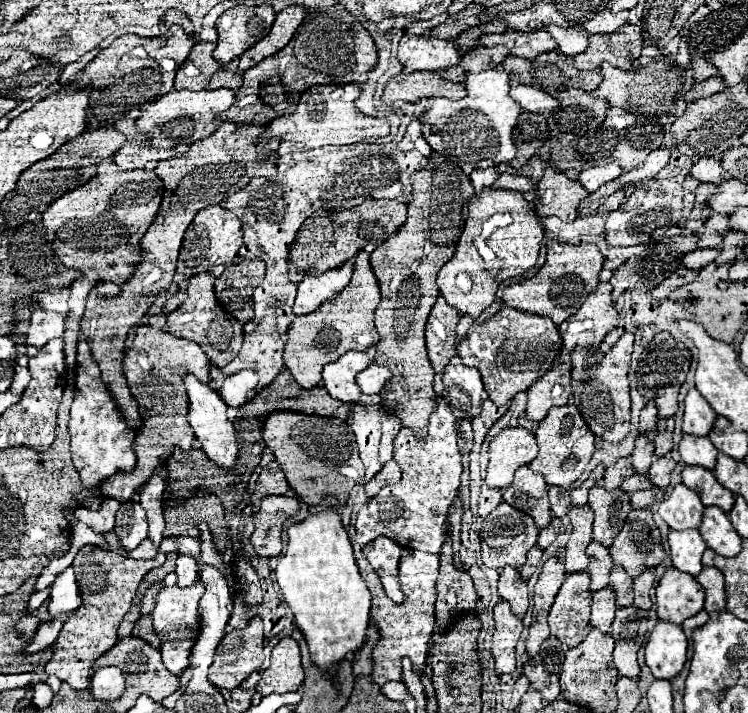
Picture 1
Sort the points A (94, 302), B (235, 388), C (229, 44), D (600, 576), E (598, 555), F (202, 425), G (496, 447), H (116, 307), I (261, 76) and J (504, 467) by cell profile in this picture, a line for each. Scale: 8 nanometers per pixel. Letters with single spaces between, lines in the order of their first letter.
A H
B
C
D E
F
G J
I

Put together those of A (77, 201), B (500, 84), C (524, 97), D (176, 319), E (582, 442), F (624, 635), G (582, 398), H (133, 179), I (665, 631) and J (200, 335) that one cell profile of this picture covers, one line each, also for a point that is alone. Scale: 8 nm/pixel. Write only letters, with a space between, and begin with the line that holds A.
A H
B
C
D J
E
F
G
I

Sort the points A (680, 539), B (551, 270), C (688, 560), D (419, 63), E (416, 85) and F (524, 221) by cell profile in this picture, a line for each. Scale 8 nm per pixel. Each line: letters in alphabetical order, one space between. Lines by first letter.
A C
B
D
E
F

